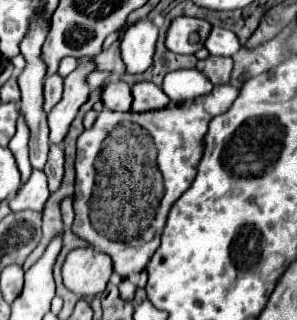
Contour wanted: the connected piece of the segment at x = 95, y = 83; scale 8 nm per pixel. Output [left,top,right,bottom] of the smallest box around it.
[87,71,111,89]

